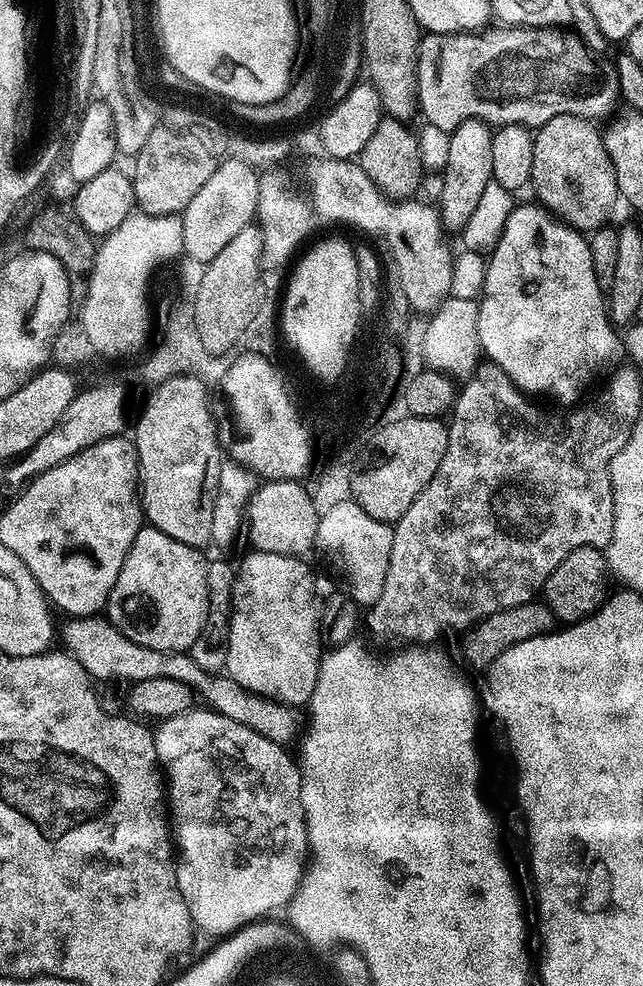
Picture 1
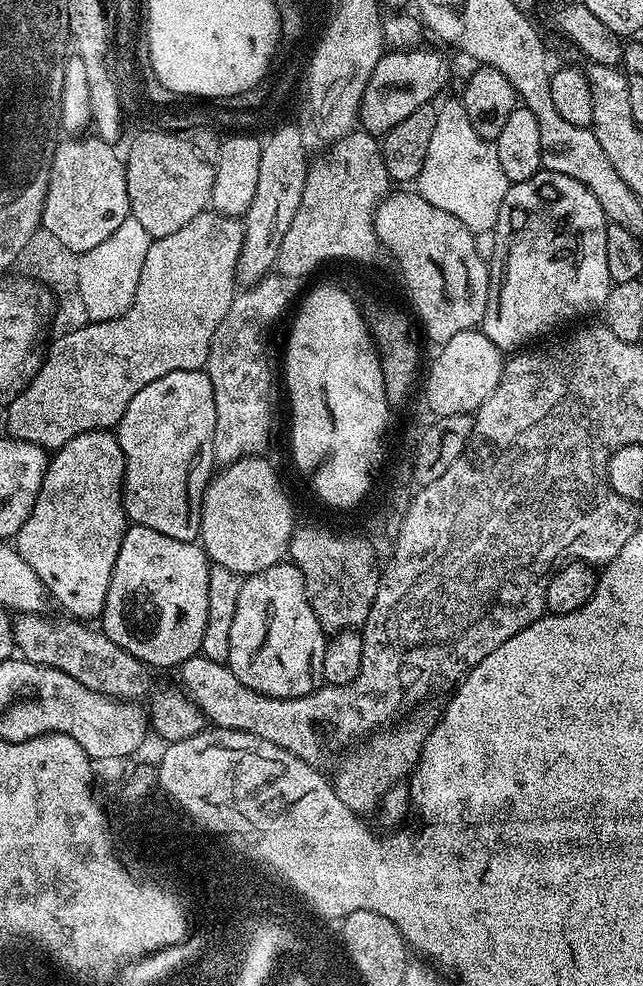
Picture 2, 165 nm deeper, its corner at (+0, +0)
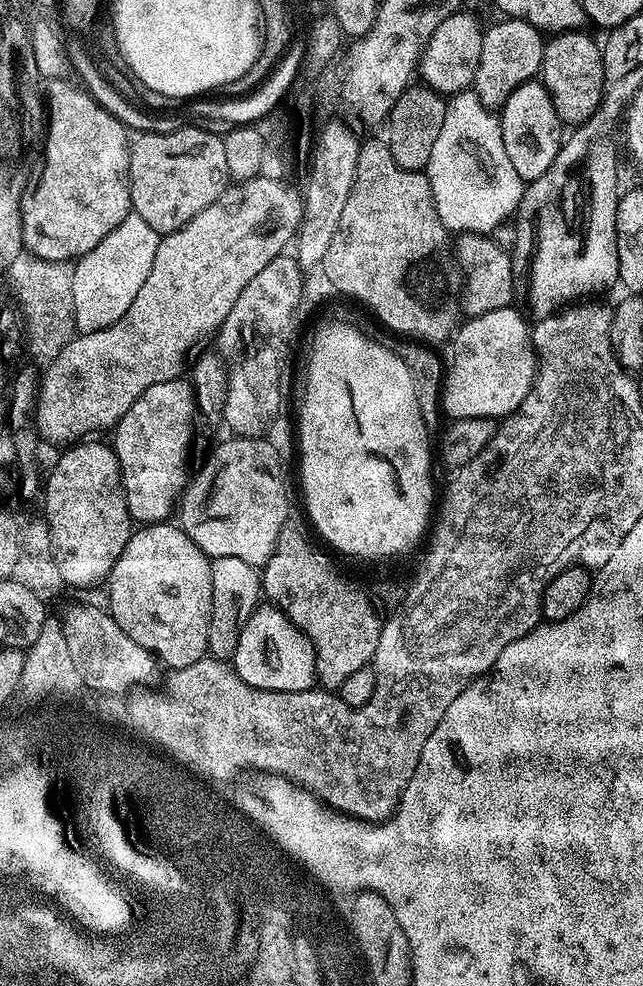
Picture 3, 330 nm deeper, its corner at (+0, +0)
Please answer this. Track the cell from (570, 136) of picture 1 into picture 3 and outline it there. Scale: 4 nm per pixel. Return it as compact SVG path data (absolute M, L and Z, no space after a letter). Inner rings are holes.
M587 31L561 32L545 43L540 63L540 76L545 90L554 102L561 125L579 126L598 110L604 97L604 54L599 43L587 36Z

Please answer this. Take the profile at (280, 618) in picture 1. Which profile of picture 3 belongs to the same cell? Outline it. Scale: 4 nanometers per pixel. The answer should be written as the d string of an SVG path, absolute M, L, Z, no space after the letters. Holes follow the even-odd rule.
M275 606L257 607L240 627L234 657L236 673L250 686L271 692L306 692L317 683L316 651L310 640Z

